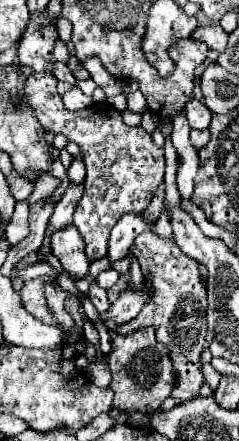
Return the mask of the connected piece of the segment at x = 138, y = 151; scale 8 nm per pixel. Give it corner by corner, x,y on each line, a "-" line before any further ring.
32,73
20,91
20,99
34,111
46,131
66,135
82,151
86,181
84,197
74,213
74,227
84,239
86,257
96,261
106,255
108,235
120,217
124,213
142,213
150,205
154,191
164,179
164,151
154,145
142,127
128,127
122,115
112,107
105,108
104,103
94,103
82,111
68,111
56,91
56,83
56,77
50,73

